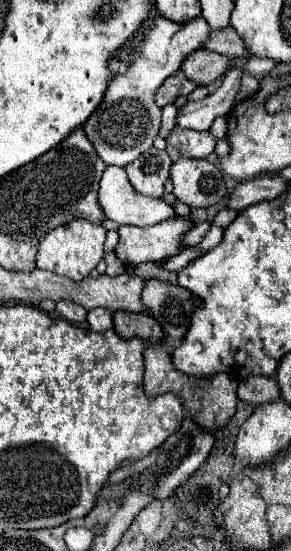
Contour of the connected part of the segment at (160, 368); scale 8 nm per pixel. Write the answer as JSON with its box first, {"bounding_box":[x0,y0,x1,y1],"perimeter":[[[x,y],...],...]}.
{"bounding_box":[143,341,237,431],"perimeter":[[[165,341],[155,343],[155,345],[147,345],[143,357],[145,357],[143,381],[145,381],[145,391],[147,391],[149,397],[157,397],[157,395],[163,395],[163,393],[179,395],[183,405],[189,409],[191,417],[197,423],[201,423],[201,427],[205,427],[209,431],[221,429],[235,415],[237,381],[231,379],[227,373],[217,373],[217,375],[207,377],[207,379],[197,379],[197,377],[191,377],[191,375],[175,369],[175,365],[171,361],[169,345]]]}

